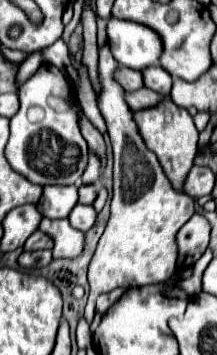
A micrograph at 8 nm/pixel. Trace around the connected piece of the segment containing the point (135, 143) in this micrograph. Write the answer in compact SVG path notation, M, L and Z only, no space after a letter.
M102 45L98 65L102 81L98 107L106 119L114 147L114 187L110 219L88 265L90 295L84 315L88 321L94 319L94 303L98 295L110 293L116 287L128 289L168 281L176 273L176 231L180 231L180 227L194 215L194 199L174 191L156 155L144 147L144 141L136 131L136 123L132 123L132 111L128 111L124 103L124 89L114 81L114 71L120 65L112 59L108 45Z

